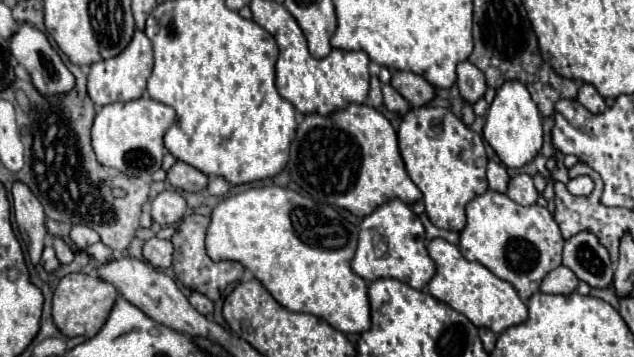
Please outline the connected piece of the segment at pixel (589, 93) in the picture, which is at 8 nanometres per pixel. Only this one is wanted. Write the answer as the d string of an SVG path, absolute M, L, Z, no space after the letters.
M582 83L582 85L580 85L576 99L578 99L588 111L592 111L592 113L604 113L604 111L606 111L604 97L602 97L590 83Z

